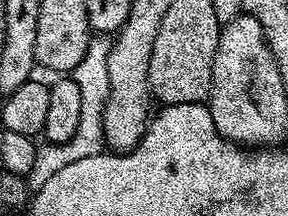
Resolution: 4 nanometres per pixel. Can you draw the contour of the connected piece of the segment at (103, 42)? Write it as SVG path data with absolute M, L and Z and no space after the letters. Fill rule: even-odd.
M97 35L89 42L87 55L72 71L72 78L79 83L79 91L83 95L83 119L79 119L79 131L67 143L62 145L38 144L35 151L35 163L27 175L27 184L30 190L36 191L56 175L62 167L71 163L79 163L79 159L87 159L91 155L102 152L106 148L105 132L101 126L101 116L105 114L105 104L109 101L109 47L111 41L108 36Z

